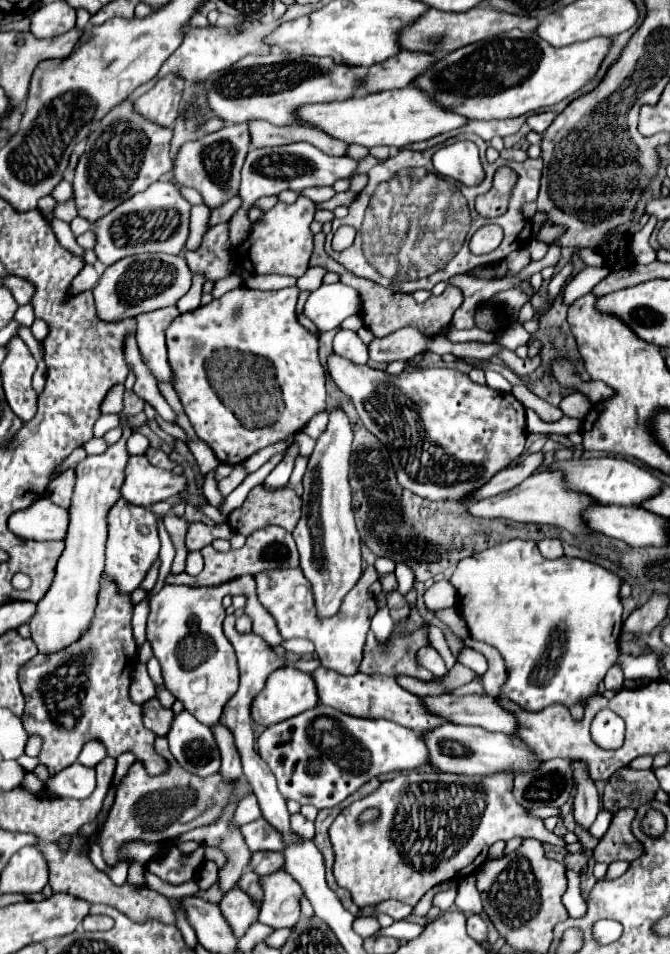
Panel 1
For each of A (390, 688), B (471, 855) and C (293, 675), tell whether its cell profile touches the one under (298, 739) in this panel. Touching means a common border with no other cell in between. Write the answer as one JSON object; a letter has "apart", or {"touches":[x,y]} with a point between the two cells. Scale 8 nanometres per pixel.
{"A":{"touches":[371,718]},"B":{"touches":[412,770]},"C":{"touches":[292,716]}}

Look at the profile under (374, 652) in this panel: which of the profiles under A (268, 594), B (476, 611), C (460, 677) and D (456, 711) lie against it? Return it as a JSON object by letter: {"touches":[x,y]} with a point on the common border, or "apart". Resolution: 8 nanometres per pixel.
{"A":{"touches":[363,650]},"B":"apart","C":{"touches":[415,677]},"D":"apart"}

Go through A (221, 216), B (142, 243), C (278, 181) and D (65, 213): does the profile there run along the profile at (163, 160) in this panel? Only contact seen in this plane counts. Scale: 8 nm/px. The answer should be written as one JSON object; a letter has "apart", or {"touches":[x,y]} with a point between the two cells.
{"A":"apart","B":{"touches":[128,198]},"C":"apart","D":{"touches":[75,205]}}

